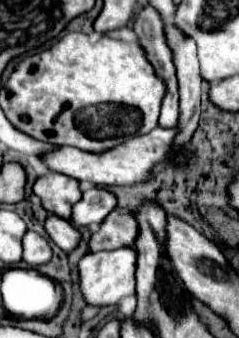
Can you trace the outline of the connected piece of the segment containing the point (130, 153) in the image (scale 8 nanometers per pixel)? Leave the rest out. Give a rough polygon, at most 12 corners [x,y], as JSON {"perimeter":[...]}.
{"perimeter":[[155,127],[121,147],[41,155],[55,173],[101,187],[135,185],[173,163],[175,129]]}

